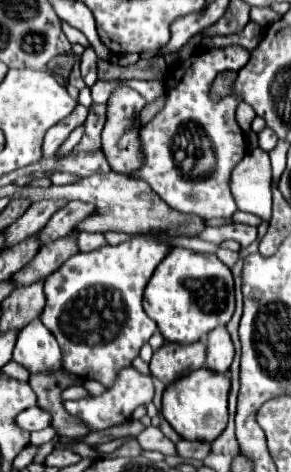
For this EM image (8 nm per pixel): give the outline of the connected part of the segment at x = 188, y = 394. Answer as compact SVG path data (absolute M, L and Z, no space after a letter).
M208 368L194 370L164 390L162 416L182 438L214 442L224 432L228 422L228 392L230 378L226 374L216 374Z

